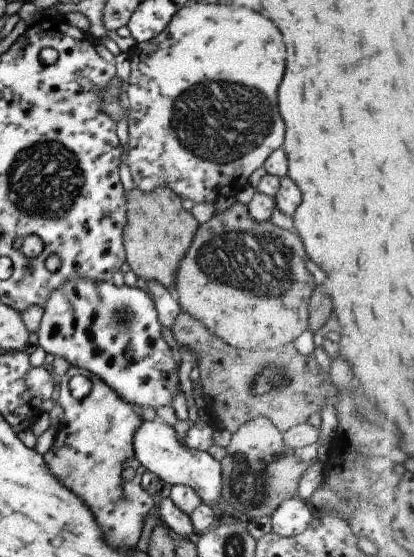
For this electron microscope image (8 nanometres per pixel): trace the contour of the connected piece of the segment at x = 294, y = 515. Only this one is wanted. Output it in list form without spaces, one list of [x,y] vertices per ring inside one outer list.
[[[297,497],[285,500],[270,516],[272,532],[282,538],[290,538],[304,532],[312,522],[314,513],[305,501]]]

